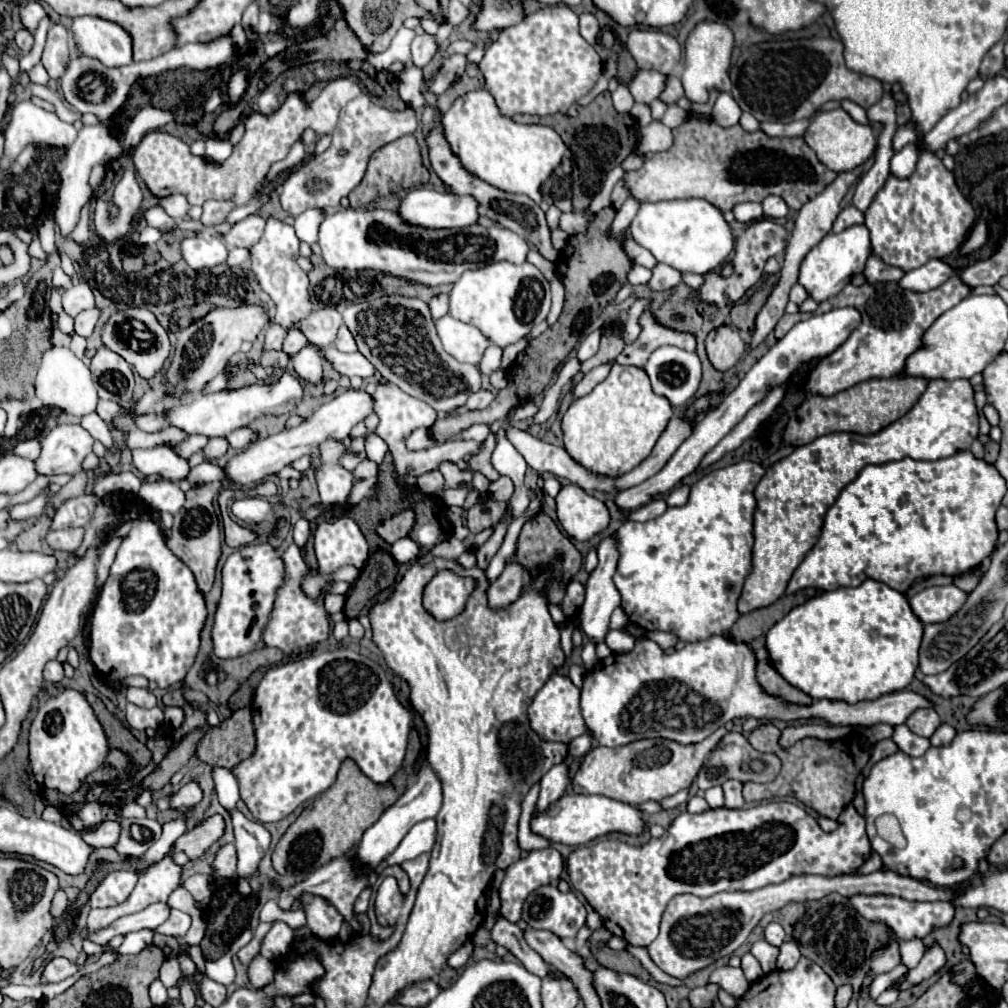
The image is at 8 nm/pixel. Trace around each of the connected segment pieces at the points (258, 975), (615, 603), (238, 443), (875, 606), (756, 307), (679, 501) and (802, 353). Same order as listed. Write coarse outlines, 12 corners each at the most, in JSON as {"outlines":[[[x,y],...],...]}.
{"outlines":[[[257,955],[249,965],[251,985],[271,983],[275,963]],[[615,533],[597,545],[599,565],[585,585],[583,633],[595,643],[621,605],[613,583],[619,549]],[[241,427],[227,435],[229,445],[245,449],[259,437],[257,431]],[[881,581],[791,609],[767,649],[813,699],[905,689],[923,623]],[[769,277],[747,303],[731,309],[731,323],[753,333],[755,319],[777,285]],[[682,484],[666,497],[669,507],[684,505],[689,497],[690,487]],[[855,307],[797,323],[651,479],[613,495],[635,511],[669,493],[799,363],[833,353]]]}

